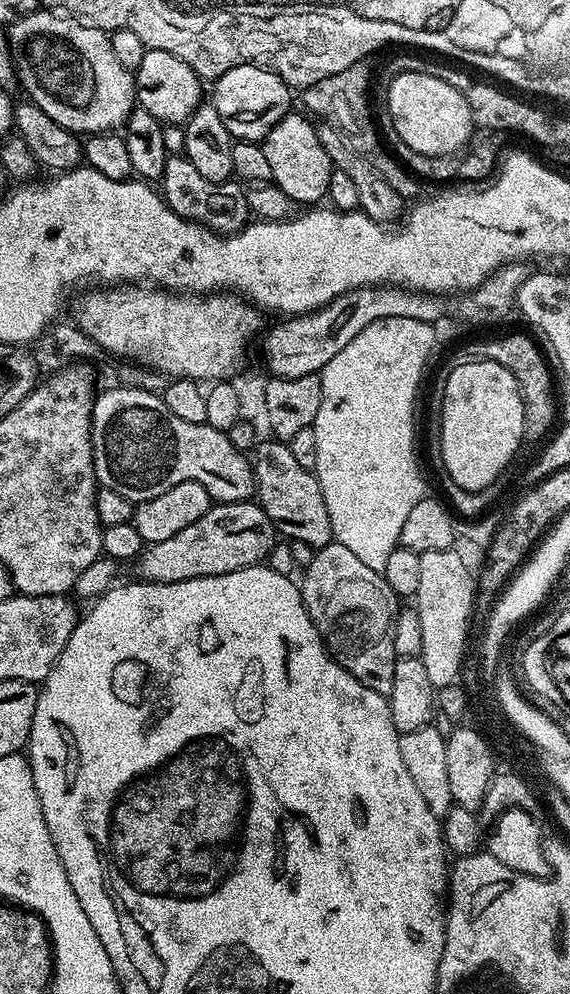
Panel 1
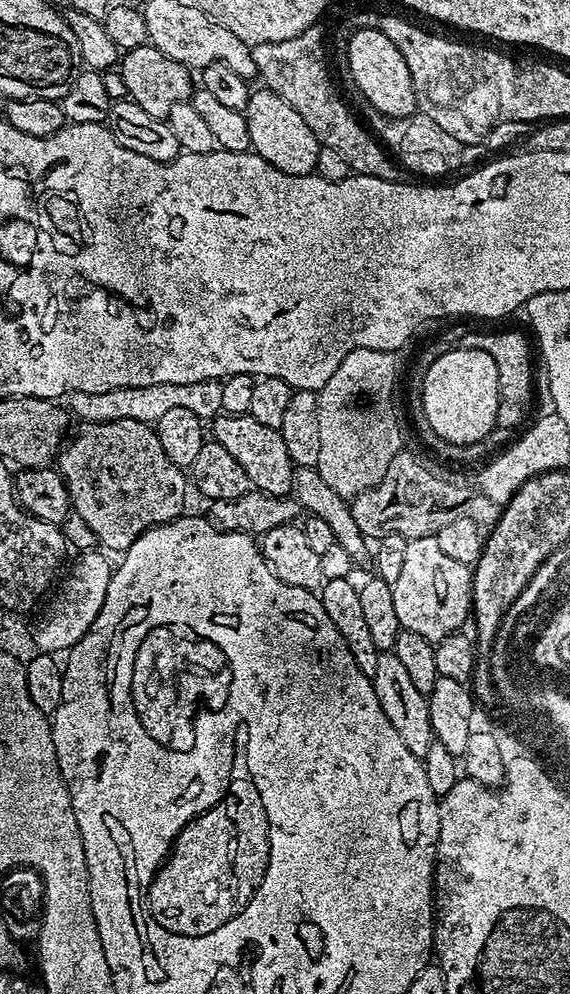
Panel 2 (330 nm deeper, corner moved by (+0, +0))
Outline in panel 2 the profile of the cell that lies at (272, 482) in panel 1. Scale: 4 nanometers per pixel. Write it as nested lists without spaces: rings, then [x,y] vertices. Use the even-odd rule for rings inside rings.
[[[220,414],[211,421],[210,436],[241,464],[242,470],[246,470],[246,478],[250,478],[255,491],[275,496],[287,496],[293,491],[294,465],[286,450],[286,442],[282,442],[280,429],[262,426],[262,422],[254,422],[254,418],[247,414]]]

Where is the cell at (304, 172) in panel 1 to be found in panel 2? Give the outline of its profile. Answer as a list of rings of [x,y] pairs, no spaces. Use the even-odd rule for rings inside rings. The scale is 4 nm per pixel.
[[[263,86],[257,87],[248,97],[246,115],[250,126],[251,151],[262,157],[270,166],[282,170],[286,174],[307,176],[315,173],[320,143],[314,138],[314,130],[306,126],[306,122],[299,116],[298,110],[286,102],[278,94],[274,94]]]

